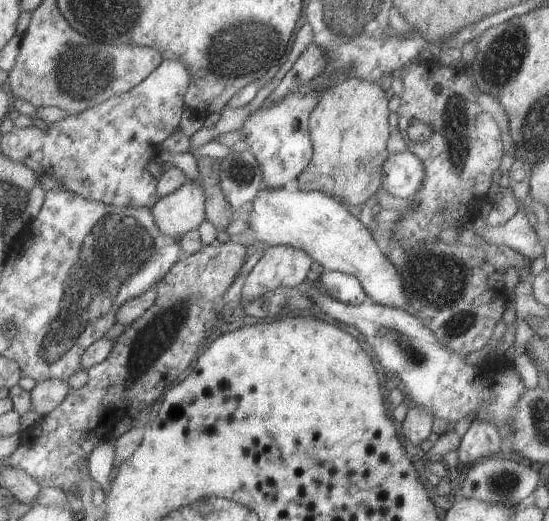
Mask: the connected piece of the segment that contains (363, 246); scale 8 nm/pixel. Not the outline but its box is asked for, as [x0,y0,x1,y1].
[246,186,410,310]

